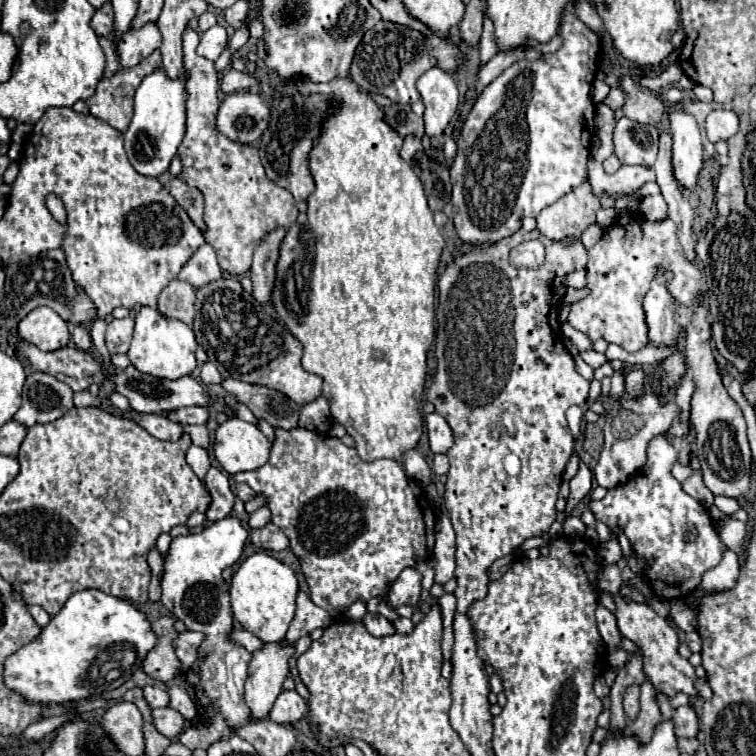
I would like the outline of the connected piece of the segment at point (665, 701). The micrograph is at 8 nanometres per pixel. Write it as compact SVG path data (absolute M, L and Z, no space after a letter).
M658 693L658 703L662 709L662 715L668 719L674 719L674 731L678 737L686 737L686 739L696 739L700 733L700 725L698 725L698 715L692 707L684 705L680 709L672 709L670 707L670 697L660 695Z

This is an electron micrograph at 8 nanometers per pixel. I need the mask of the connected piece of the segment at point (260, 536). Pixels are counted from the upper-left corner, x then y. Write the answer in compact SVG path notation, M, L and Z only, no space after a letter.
M274 523L264 525L262 529L250 531L250 541L266 551L282 551L288 547L288 537Z

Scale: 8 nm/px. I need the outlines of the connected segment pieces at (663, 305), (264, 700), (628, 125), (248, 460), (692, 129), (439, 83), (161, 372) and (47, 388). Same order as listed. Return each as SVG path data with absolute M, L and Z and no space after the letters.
M658 275L652 281L650 293L644 297L644 313L648 321L648 335L650 345L676 345L678 337L678 325L672 319L674 311L674 299L664 289L664 283L670 279L670 275Z
M266 643L264 649L252 653L244 697L250 713L254 713L254 721L266 719L276 697L282 693L292 653L294 647L280 647L280 643Z
M622 117L614 129L614 153L622 165L654 165L658 153L658 129Z
M232 417L216 429L214 455L226 473L236 475L262 467L270 457L270 441L256 425Z
M674 105L670 109L668 119L670 119L670 133L674 137L674 145L672 145L672 167L674 167L674 175L680 181L680 185L690 191L690 189L694 189L698 171L702 169L702 137L700 137L700 129L698 129L698 123L696 123L694 115L686 113L680 105Z
M432 67L418 79L416 85L426 107L426 135L440 137L458 111L458 89L454 77L438 67Z
M142 307L140 313L136 315L136 327L128 349L128 359L138 371L158 379L168 379L168 381L190 375L192 369L196 367L194 349L196 349L196 339L192 333L192 325L164 319L158 313L158 309L152 309L152 307Z
M30 373L26 377L26 383L24 383L24 391L22 391L22 407L18 409L18 413L14 415L16 421L24 423L26 427L32 427L36 423L50 423L50 421L56 421L58 417L66 415L70 409L74 407L74 393L72 389L64 383L64 381L58 381L56 377L48 375L48 373Z

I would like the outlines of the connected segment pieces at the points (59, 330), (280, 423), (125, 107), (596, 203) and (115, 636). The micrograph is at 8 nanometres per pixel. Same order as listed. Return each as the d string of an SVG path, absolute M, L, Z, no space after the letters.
M38 307L30 311L18 325L18 335L42 351L56 351L66 347L70 331L50 307Z
M224 379L222 387L232 393L236 399L240 399L248 409L256 415L266 419L272 427L282 427L282 429L292 429L298 425L298 411L300 405L296 405L290 397L282 395L280 391L260 387L260 385L250 385L238 379Z
M156 49L136 67L120 69L114 77L102 79L96 87L96 93L86 101L90 113L124 133L132 119L132 103L138 85L148 73L152 73L160 65L162 65L162 55Z
M586 179L578 189L560 197L554 205L542 209L536 217L538 231L548 239L566 239L570 235L580 235L590 223L596 221L596 211L600 209L600 197L594 197L590 181Z
M86 589L74 593L62 611L50 619L50 623L40 631L40 635L10 655L4 663L4 683L18 691L26 701L56 705L56 703L74 703L94 695L102 695L126 683L136 669L142 667L144 657L158 643L156 633L148 617L138 611L126 599L106 595L98 589Z

